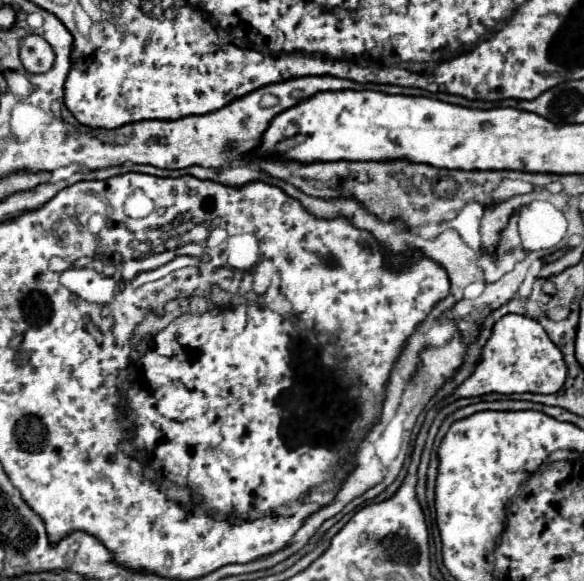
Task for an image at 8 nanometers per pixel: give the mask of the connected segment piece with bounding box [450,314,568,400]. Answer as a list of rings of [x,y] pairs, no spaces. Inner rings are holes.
[[[506,314],[500,318],[486,344],[480,352],[482,360],[450,396],[454,398],[466,398],[466,396],[480,396],[488,392],[500,392],[500,394],[522,394],[522,392],[534,392],[534,394],[556,394],[564,380],[566,380],[566,364],[562,358],[562,352],[552,344],[544,328],[520,314]],[[538,366],[538,368],[532,368]]]

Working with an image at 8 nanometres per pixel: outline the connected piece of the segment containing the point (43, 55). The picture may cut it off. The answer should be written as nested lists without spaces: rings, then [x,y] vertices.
[[[28,34],[20,40],[20,60],[30,74],[44,74],[54,66],[52,46],[38,34]]]

